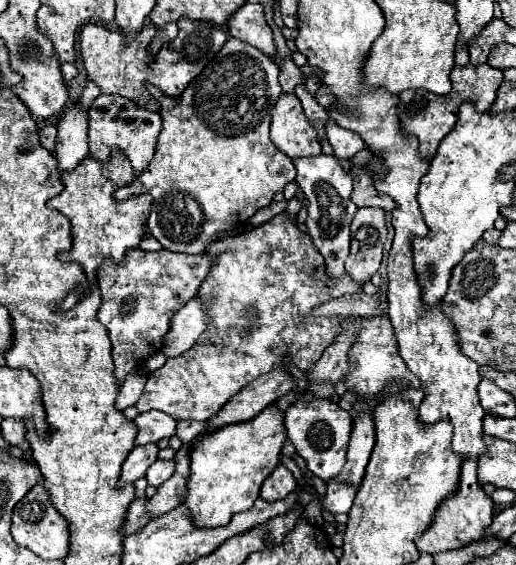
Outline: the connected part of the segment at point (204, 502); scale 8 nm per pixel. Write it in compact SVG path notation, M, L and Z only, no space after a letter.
M276 406L264 408L254 420L230 424L218 432L198 436L190 454L188 496L184 506L192 512L194 526L226 526L232 514L250 510L260 498L260 486L280 462L280 450L286 440L282 414Z

